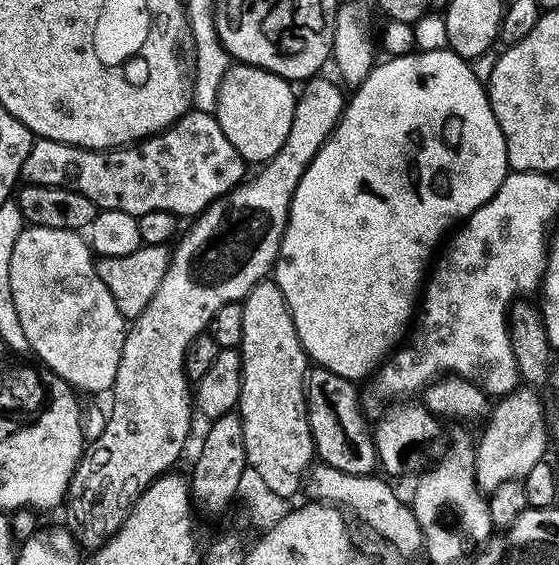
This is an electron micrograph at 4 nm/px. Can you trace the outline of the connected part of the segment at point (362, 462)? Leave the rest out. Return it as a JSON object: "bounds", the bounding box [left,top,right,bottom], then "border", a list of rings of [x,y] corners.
{"bounds":[304,366,378,476],"border":[[[319,366],[309,367],[304,382],[310,434],[316,447],[316,456],[334,470],[366,476],[377,467],[378,459],[370,424],[364,421],[366,413],[362,407],[362,396],[358,388],[356,392],[356,388],[353,381]]]}

